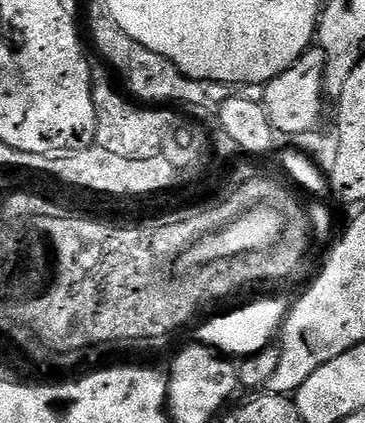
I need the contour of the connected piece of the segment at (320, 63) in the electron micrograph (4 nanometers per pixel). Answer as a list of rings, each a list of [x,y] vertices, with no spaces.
[[[310,46],[298,60],[283,74],[279,74],[264,85],[263,103],[269,120],[273,123],[274,133],[285,136],[301,136],[309,132],[321,120],[321,111],[325,108],[325,56],[321,49]]]

